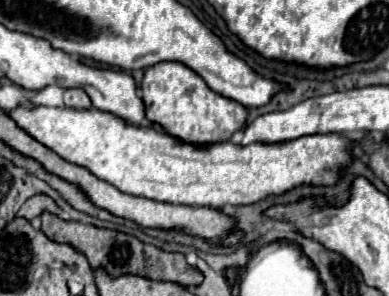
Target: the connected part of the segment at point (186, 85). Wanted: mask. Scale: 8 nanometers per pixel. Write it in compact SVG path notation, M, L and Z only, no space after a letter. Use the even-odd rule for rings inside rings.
M160 62L146 70L142 82L142 100L146 104L146 118L160 124L166 134L186 140L186 144L218 144L232 138L246 122L246 108L214 90L180 62Z

